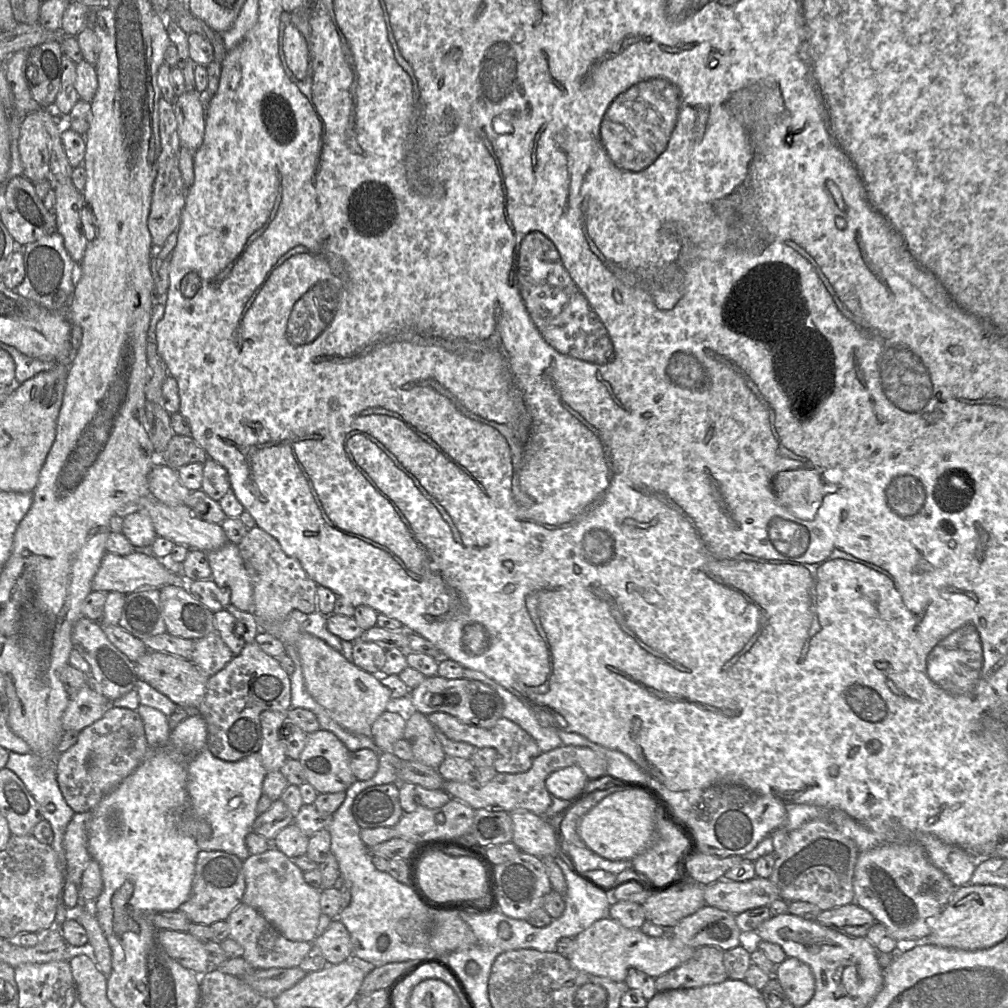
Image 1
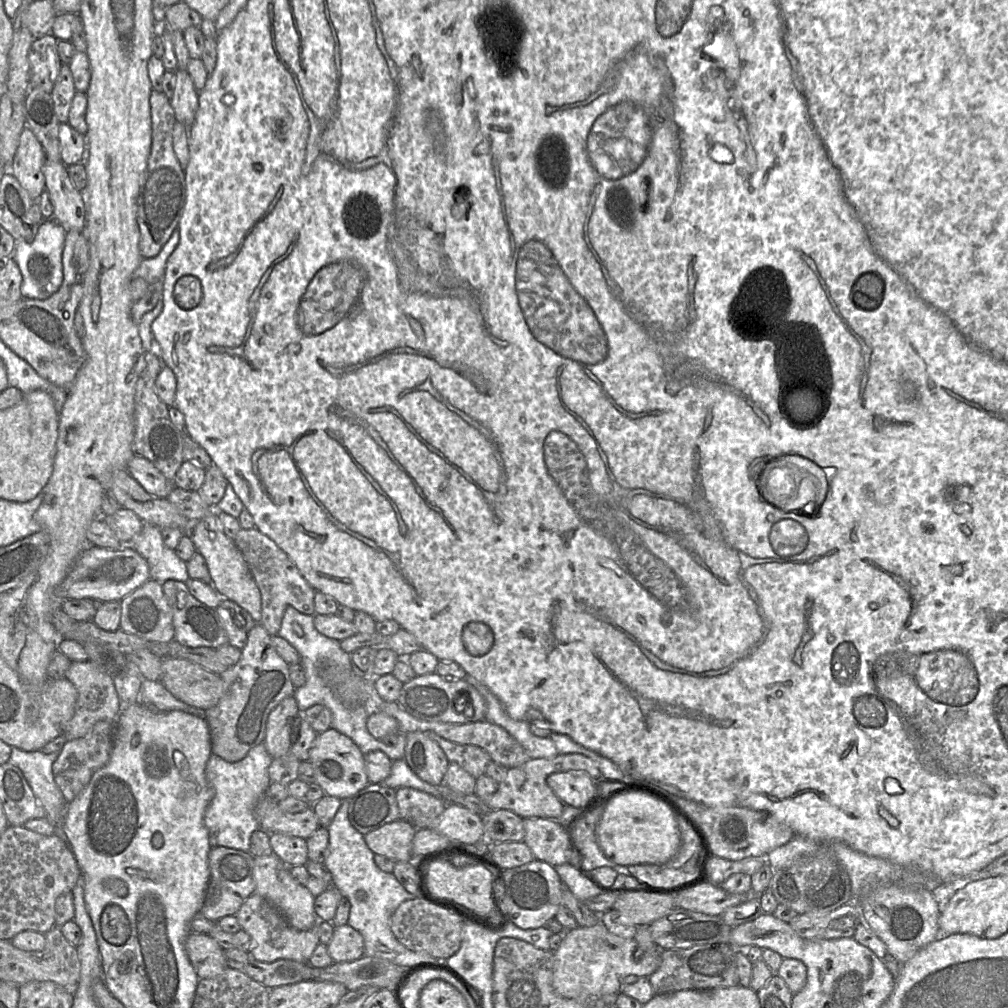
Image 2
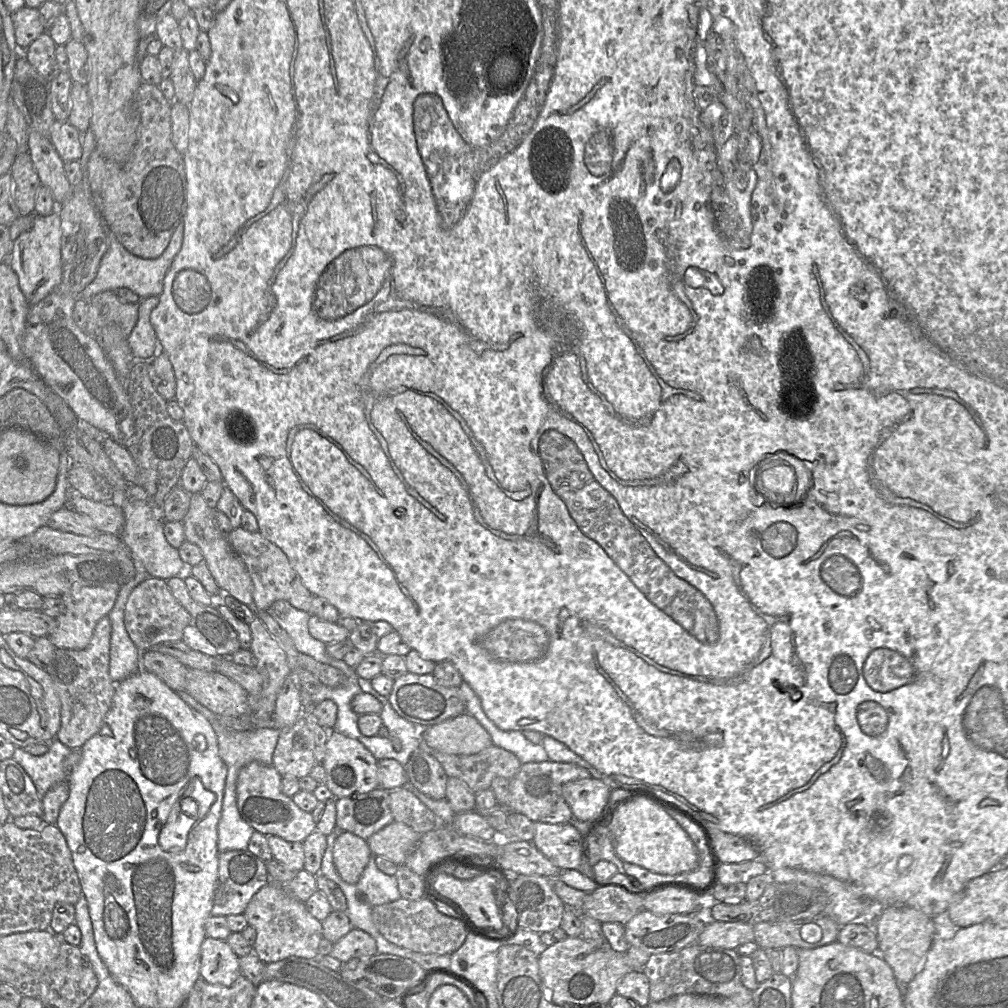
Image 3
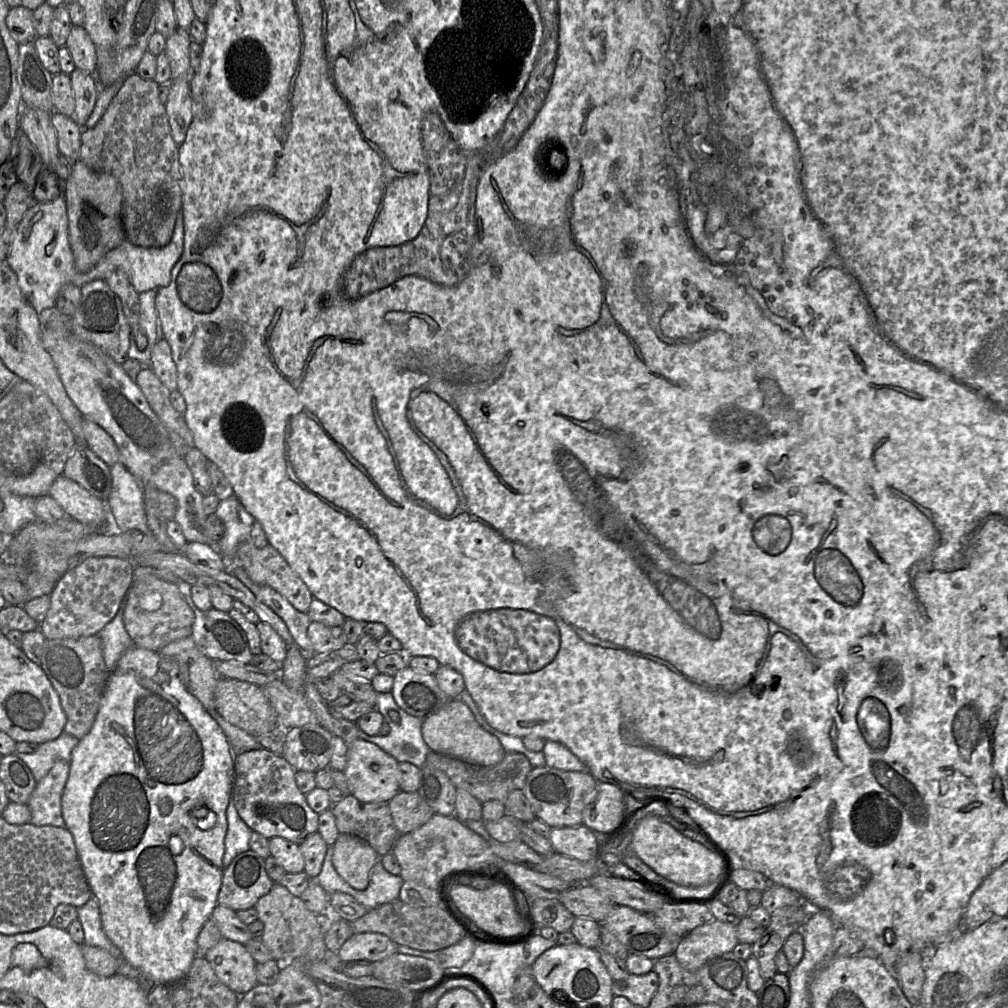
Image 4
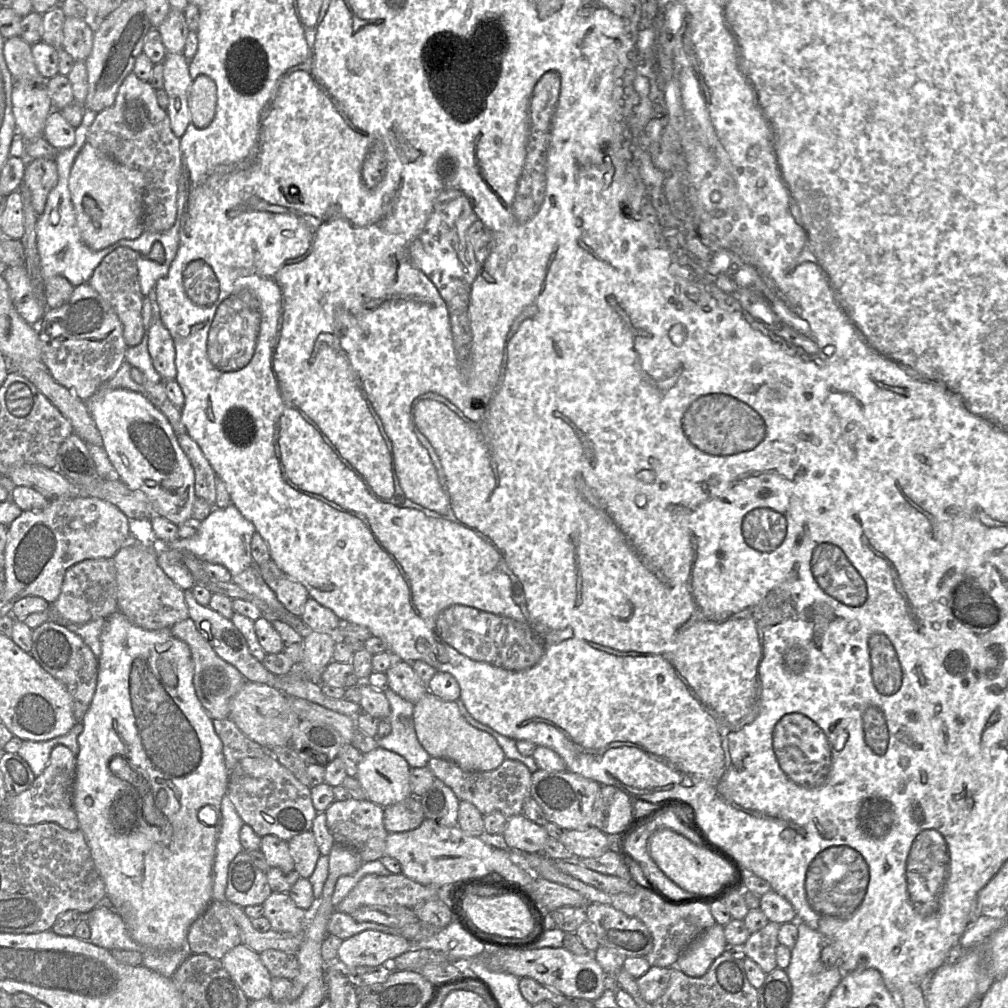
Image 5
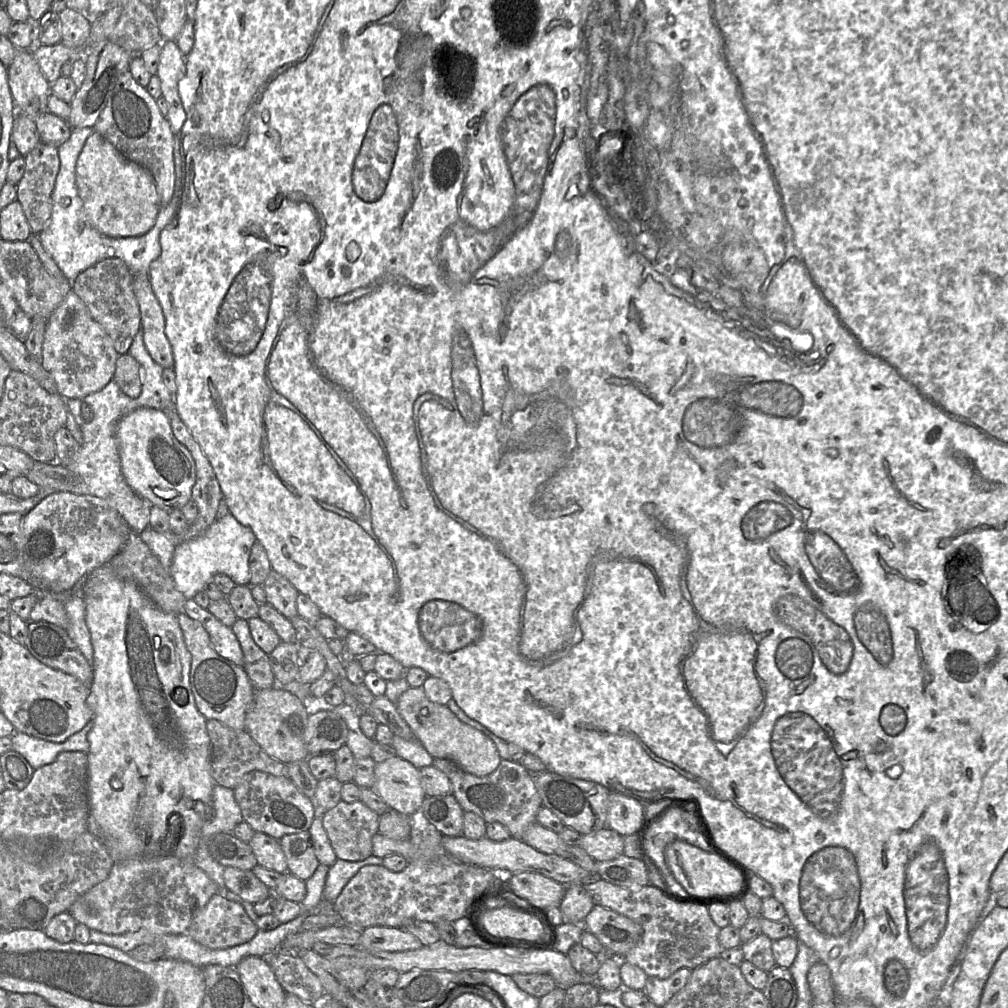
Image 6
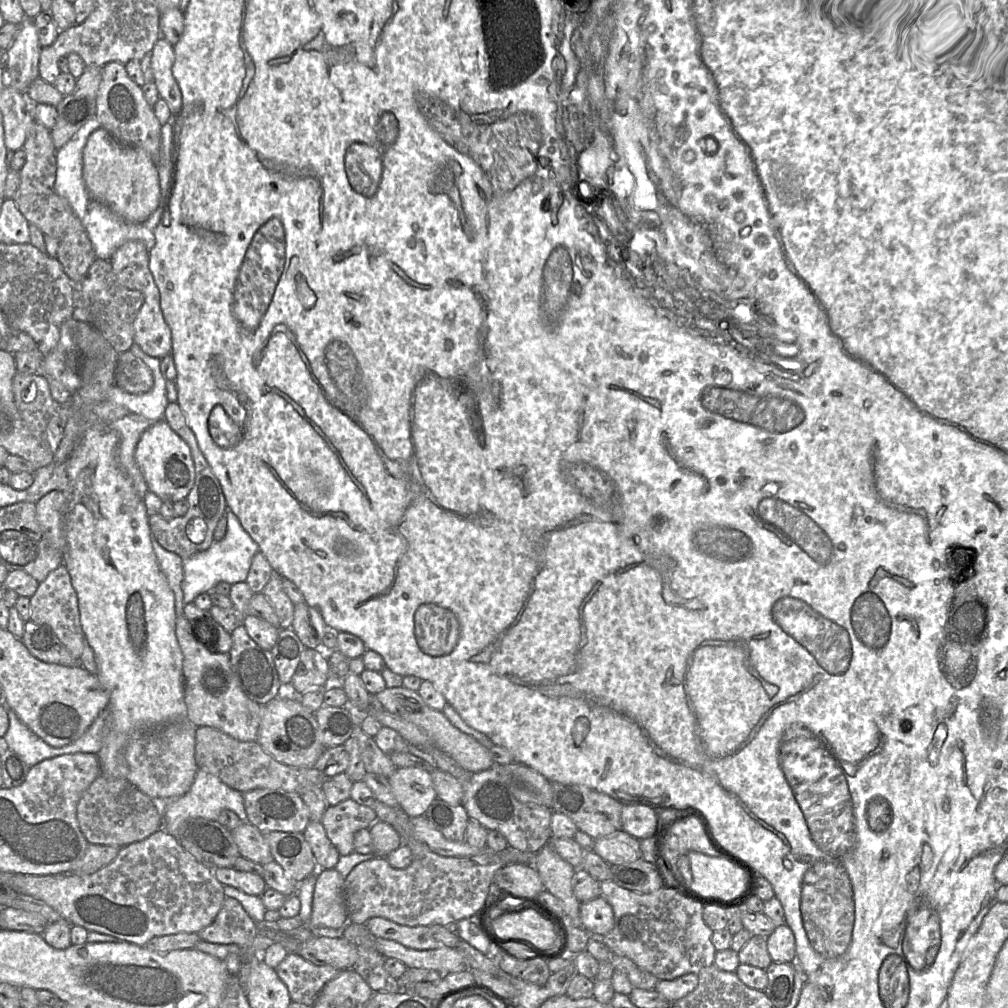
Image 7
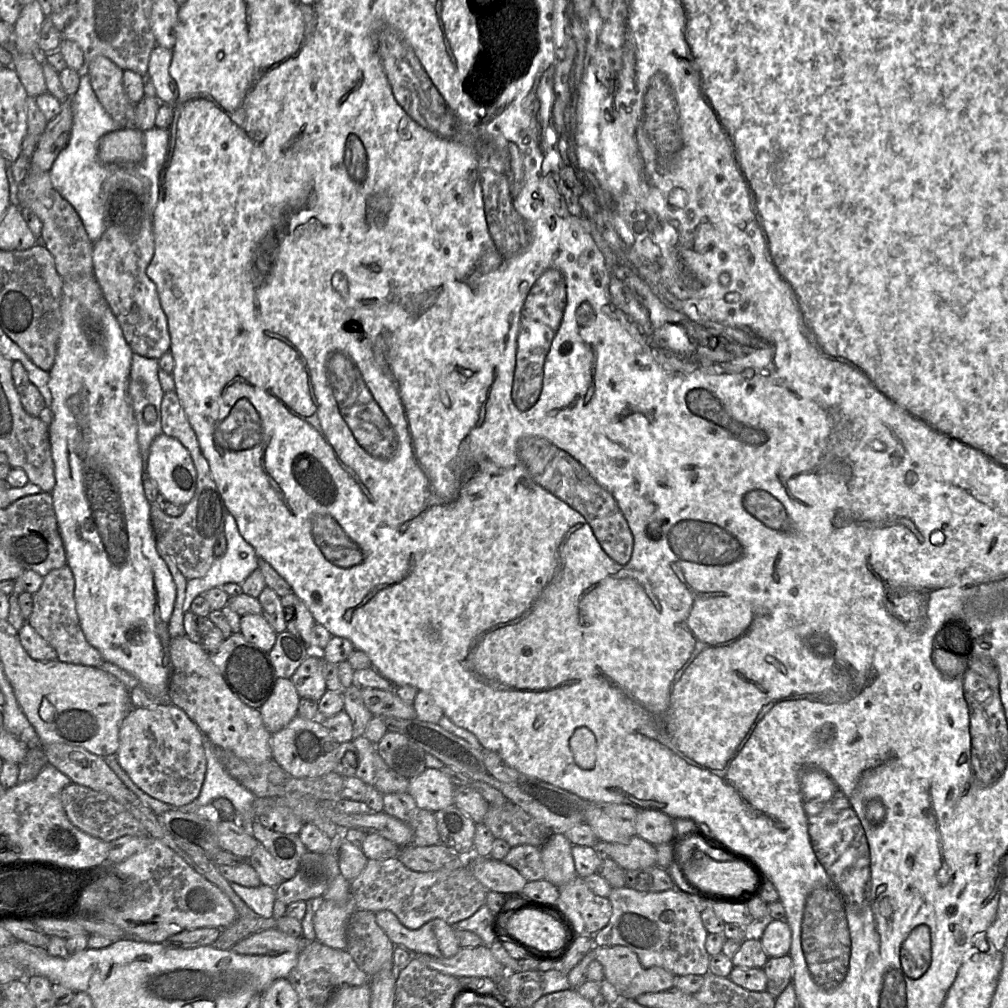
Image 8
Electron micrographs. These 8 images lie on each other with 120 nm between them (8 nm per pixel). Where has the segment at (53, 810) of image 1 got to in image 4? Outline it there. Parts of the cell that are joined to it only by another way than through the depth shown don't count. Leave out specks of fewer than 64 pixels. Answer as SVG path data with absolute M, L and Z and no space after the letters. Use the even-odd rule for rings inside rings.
M62 732L56 739L38 745L31 753L15 753L17 758L26 764L36 782L41 781L56 761L70 763L72 750L79 740L69 734Z

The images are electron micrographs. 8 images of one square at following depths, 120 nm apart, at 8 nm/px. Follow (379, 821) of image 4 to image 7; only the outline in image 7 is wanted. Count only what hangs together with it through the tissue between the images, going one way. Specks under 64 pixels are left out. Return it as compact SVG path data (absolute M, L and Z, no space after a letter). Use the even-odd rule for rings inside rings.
M352 799L328 805L321 819L326 834L341 856L354 852L354 834L378 820L376 812Z

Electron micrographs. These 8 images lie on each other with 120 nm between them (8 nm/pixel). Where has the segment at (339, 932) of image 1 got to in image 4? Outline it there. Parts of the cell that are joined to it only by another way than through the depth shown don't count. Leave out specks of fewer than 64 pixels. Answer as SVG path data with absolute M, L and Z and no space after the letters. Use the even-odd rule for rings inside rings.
M353 933L337 955L343 962L377 962L397 953L398 944L380 933Z

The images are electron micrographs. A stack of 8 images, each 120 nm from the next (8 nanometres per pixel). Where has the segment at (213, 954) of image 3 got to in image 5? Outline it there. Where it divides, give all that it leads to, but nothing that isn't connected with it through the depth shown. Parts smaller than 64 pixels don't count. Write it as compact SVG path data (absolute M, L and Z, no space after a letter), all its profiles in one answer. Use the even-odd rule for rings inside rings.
M241 943L221 961L250 1001L270 997L272 976L256 951Z

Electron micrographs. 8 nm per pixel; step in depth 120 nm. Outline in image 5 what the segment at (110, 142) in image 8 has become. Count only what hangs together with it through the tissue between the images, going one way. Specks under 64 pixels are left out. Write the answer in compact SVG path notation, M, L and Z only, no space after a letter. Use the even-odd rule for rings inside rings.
M86 142L74 160L68 182L84 244L92 250L101 250L123 239L138 238L145 230L143 195L146 185L143 172L116 162Z

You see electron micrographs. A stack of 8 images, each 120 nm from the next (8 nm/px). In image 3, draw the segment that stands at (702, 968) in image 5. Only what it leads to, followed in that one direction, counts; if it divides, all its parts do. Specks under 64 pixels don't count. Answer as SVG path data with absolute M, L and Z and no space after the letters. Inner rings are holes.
M709 922L700 934L697 943L703 946L737 949L754 941L752 922Z

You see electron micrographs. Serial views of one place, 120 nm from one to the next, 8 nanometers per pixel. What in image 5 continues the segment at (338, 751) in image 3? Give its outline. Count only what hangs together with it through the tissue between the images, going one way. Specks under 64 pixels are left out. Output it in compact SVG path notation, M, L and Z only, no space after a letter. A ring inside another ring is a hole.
M378 747L363 754L355 778L367 800L386 807L411 796L410 769L401 755Z

